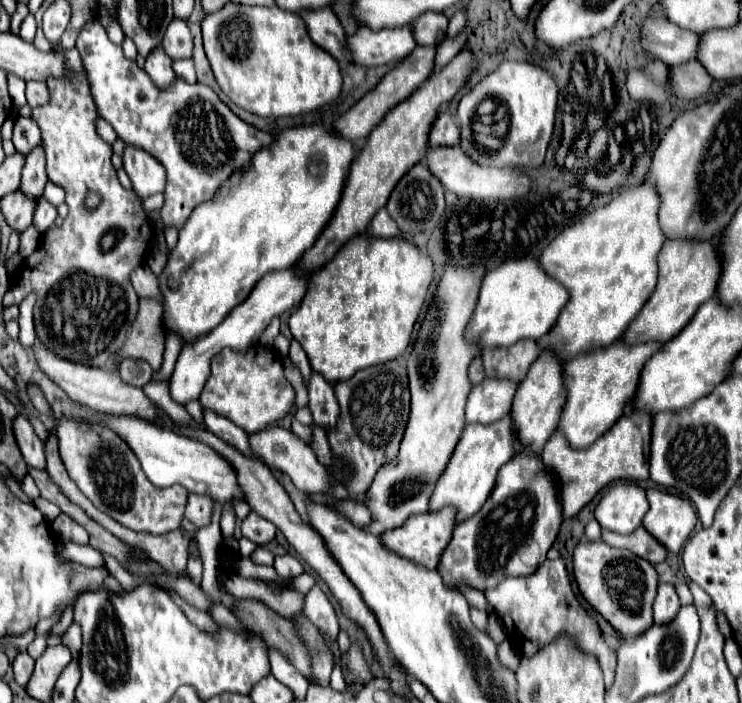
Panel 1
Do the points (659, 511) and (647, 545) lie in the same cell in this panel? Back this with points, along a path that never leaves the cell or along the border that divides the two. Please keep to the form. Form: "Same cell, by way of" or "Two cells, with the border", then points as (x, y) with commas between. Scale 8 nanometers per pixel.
Two cells, with the border (643, 525), (644, 528), (648, 529), (648, 532), (652, 536), (655, 536), (662, 544), (664, 544), (664, 546), (666, 546), (670, 554)

